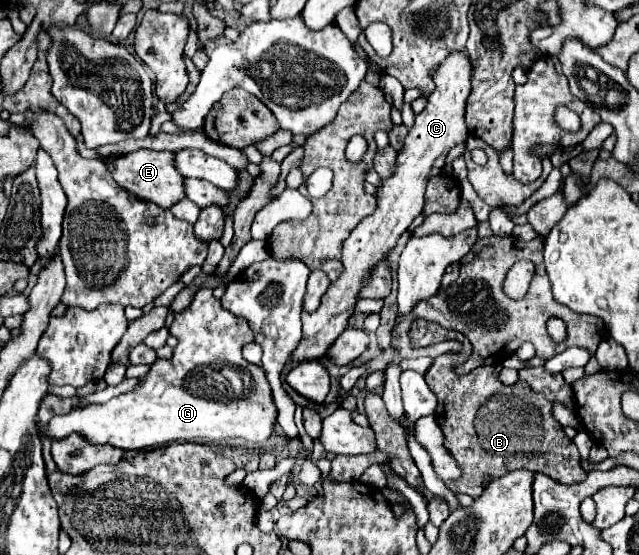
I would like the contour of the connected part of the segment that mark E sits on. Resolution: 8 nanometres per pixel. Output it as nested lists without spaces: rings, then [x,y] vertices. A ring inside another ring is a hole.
[[[137,150],[125,156],[119,156],[113,160],[113,178],[135,196],[149,200],[161,208],[171,208],[173,204],[181,202],[185,198],[185,178],[177,170],[173,162],[173,152],[163,150]]]

